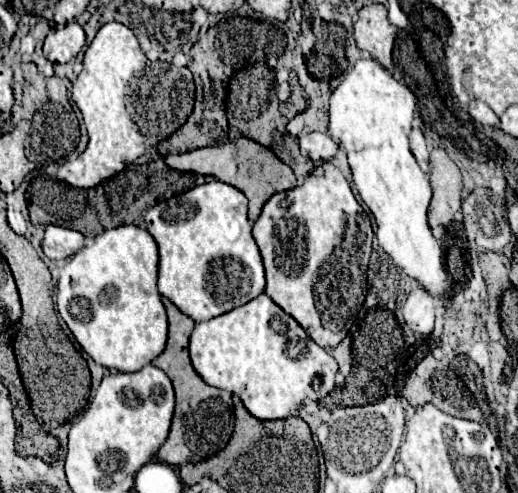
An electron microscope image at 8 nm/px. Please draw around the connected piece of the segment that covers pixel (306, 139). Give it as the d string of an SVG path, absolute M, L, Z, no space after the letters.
M300 133L298 141L300 141L302 155L310 157L312 161L318 161L318 159L328 161L338 153L338 145L326 133Z

